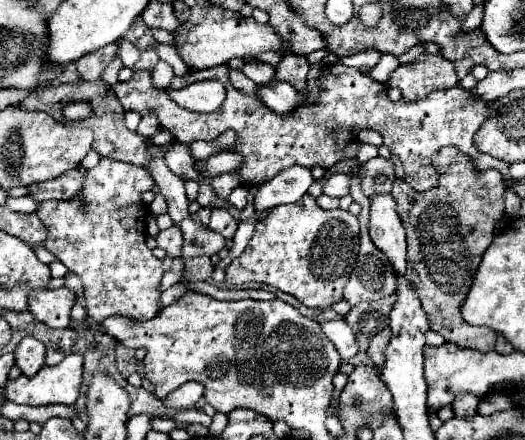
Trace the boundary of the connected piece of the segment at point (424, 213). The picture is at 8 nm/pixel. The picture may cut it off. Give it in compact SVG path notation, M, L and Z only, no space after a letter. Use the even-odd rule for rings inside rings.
M443 147L441 151L435 153L435 159L431 159L431 161L433 161L433 167L439 171L439 185L437 187L433 187L425 193L417 193L411 187L407 187L407 183L403 179L397 179L393 183L393 191L391 191L393 199L397 201L397 211L399 211L399 217L403 221L403 227L407 231L405 279L419 293L419 301L421 301L423 311L427 313L431 331L441 333L445 337L445 341L457 343L459 347L475 347L479 351L491 351L495 345L495 331L491 331L489 327L469 325L461 317L461 307L463 307L463 301L465 301L469 287L473 283L475 271L481 263L481 257L493 241L495 221L503 217L505 185L503 185L503 179L501 179L497 169L493 169L493 167L485 169L485 171L477 169L473 165L471 157L467 157L463 151L459 151L455 147Z

